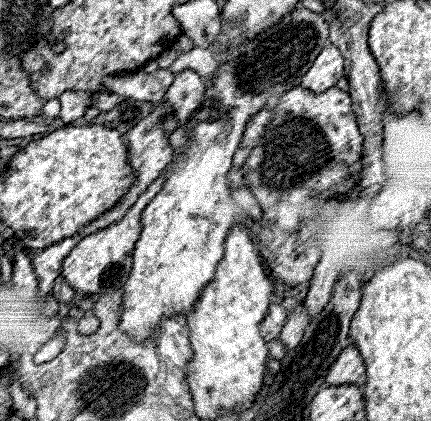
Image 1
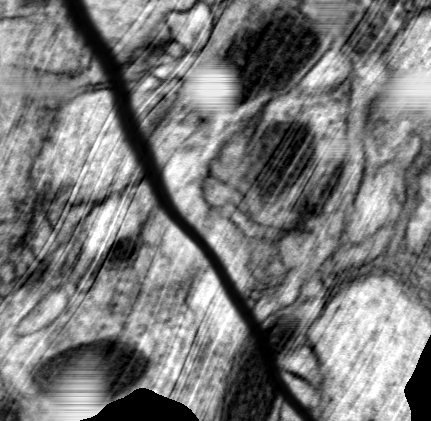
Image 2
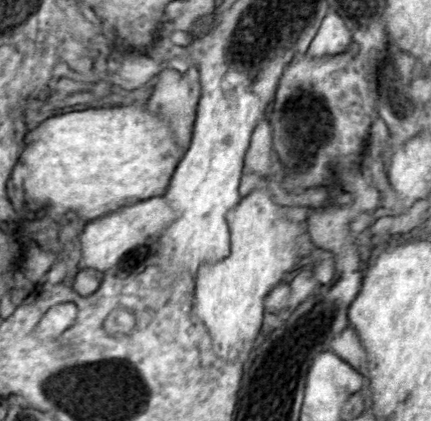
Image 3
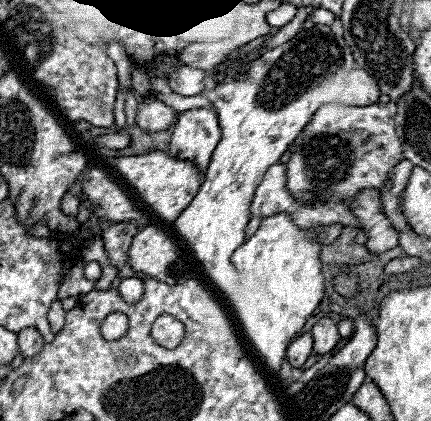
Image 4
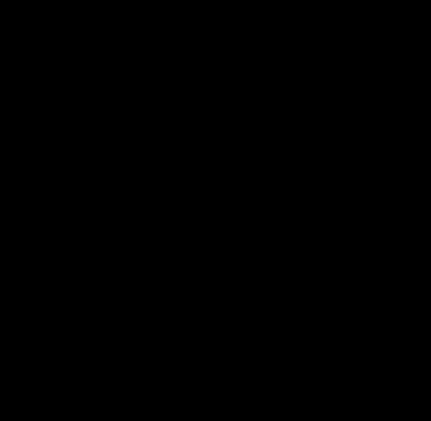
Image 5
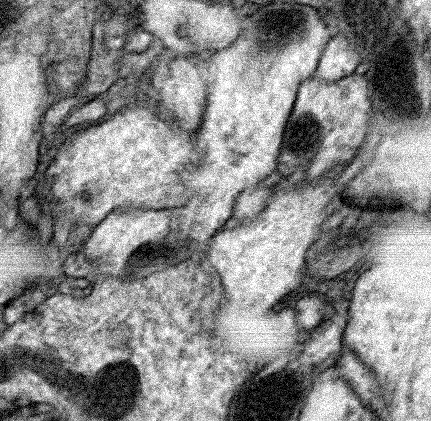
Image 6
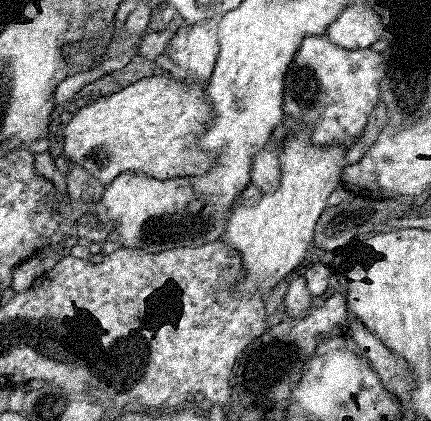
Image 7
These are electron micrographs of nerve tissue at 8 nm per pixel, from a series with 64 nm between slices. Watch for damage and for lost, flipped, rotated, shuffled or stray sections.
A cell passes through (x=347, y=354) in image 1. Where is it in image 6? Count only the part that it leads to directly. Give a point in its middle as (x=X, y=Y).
(x=364, y=382)

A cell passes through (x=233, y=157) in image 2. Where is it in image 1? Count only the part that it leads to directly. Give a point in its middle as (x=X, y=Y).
(x=258, y=122)

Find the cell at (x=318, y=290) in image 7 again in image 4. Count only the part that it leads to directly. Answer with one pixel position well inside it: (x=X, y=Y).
(x=326, y=334)

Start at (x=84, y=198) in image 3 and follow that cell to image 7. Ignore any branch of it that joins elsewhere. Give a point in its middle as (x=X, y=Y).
(x=150, y=125)

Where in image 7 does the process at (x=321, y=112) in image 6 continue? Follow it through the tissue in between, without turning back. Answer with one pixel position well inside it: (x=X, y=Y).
(x=331, y=91)

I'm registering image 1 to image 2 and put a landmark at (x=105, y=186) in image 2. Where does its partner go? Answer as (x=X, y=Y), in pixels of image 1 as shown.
(x=88, y=218)

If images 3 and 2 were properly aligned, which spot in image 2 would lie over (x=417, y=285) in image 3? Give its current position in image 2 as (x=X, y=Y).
(x=383, y=314)

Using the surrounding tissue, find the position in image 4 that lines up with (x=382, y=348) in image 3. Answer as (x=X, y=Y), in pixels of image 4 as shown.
(x=398, y=401)

